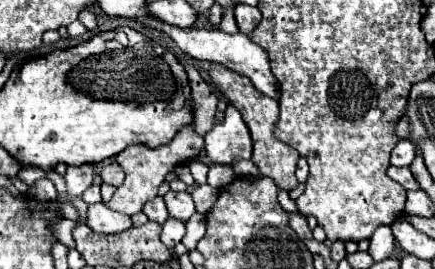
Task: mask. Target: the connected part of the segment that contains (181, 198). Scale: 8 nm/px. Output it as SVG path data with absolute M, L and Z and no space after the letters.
M168 191L164 195L164 203L168 207L170 217L180 219L180 221L188 221L196 213L196 207L194 207L194 201L192 201L192 195L190 193Z

